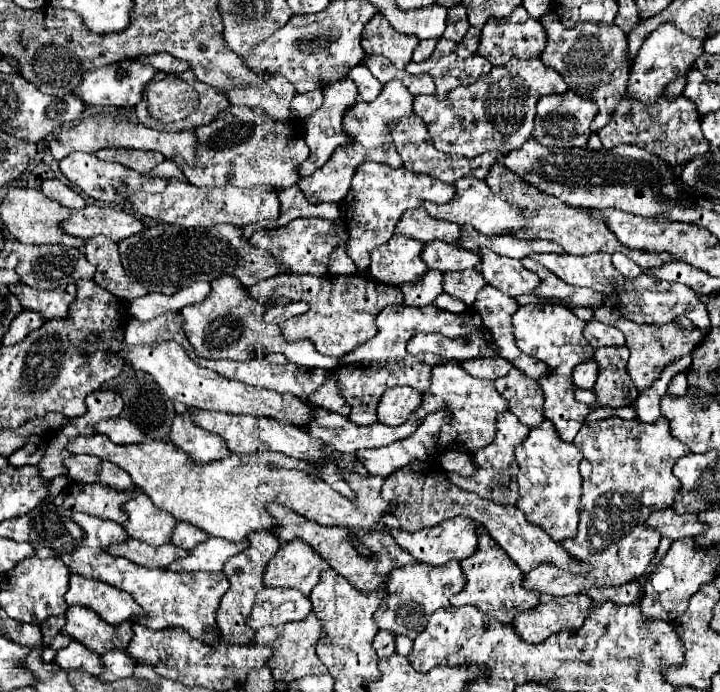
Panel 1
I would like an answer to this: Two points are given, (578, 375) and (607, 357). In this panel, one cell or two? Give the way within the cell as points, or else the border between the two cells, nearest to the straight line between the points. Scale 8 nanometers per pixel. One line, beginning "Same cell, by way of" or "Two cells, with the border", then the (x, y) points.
Two cells, with the border (592, 358), (595, 359), (597, 361), (597, 364), (599, 365), (599, 375), (597, 376), (597, 381), (595, 382), (595, 385), (592, 387), (592, 389)

